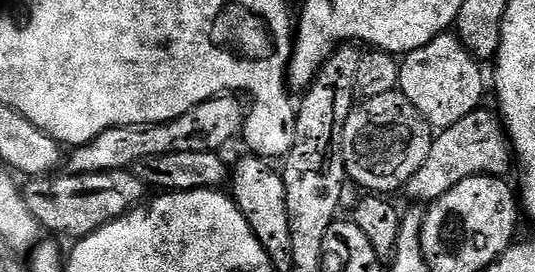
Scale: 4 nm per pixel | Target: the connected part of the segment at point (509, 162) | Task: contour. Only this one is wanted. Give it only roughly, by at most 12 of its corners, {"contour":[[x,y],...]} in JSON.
{"contour":[[473,110],[434,137],[404,193],[432,204],[480,174],[508,175],[500,113]]}

